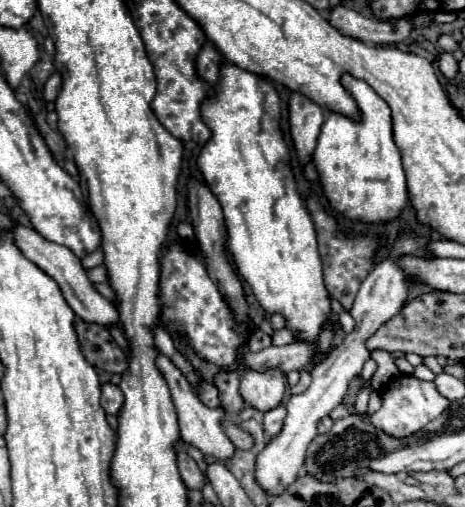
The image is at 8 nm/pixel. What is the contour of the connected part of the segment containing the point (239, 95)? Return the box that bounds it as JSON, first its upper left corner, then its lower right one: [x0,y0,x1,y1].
[197,65,333,345]

